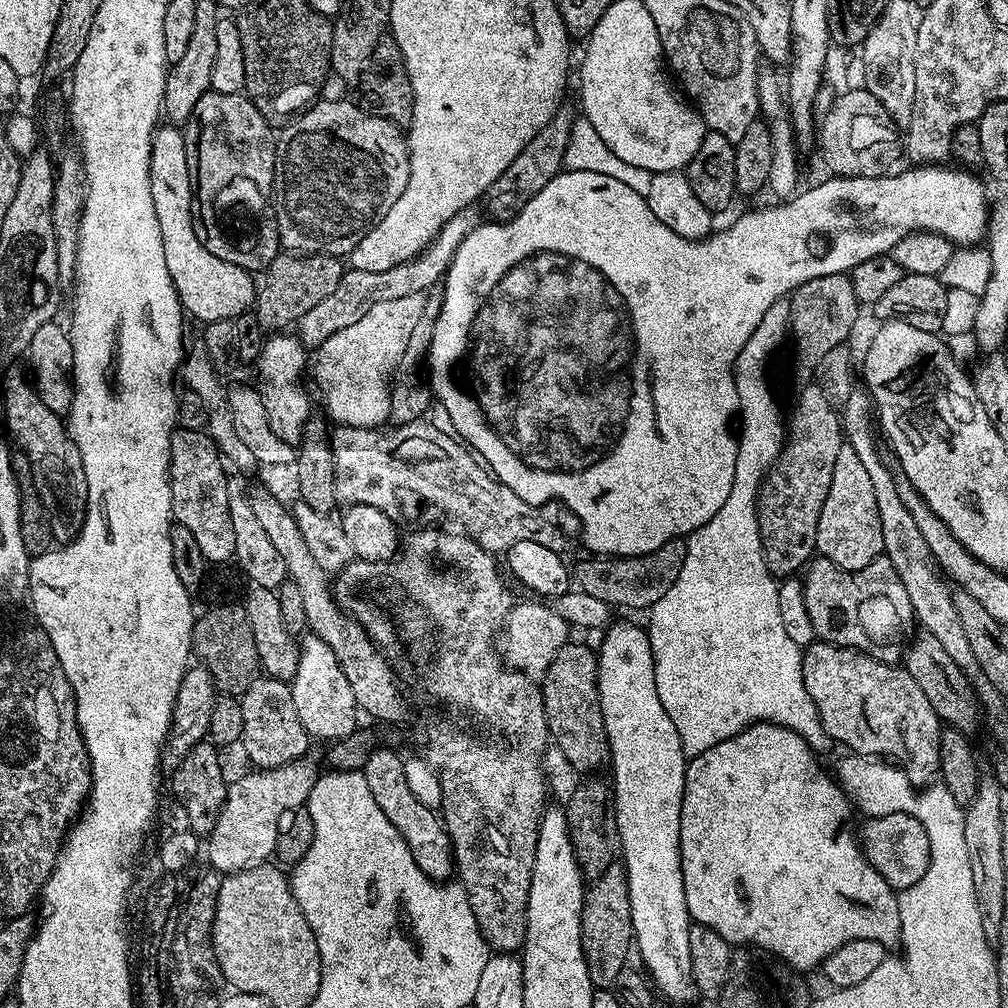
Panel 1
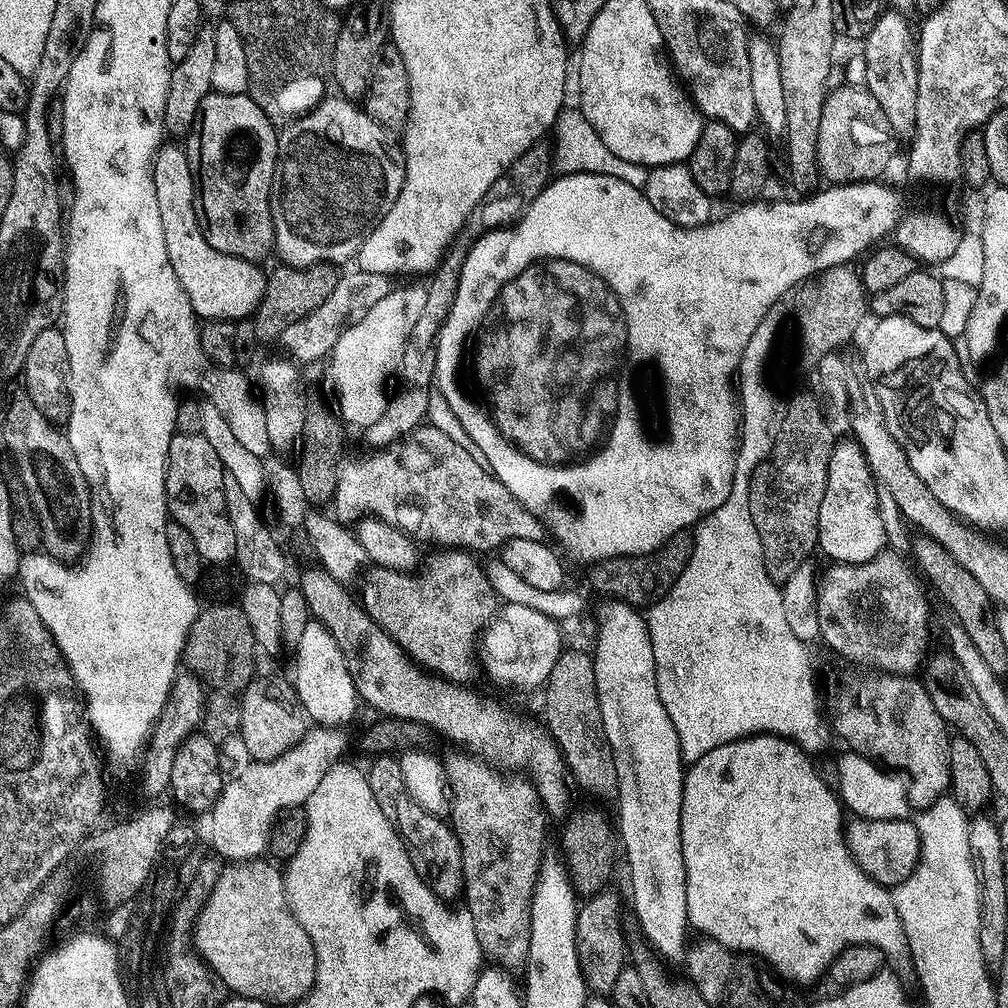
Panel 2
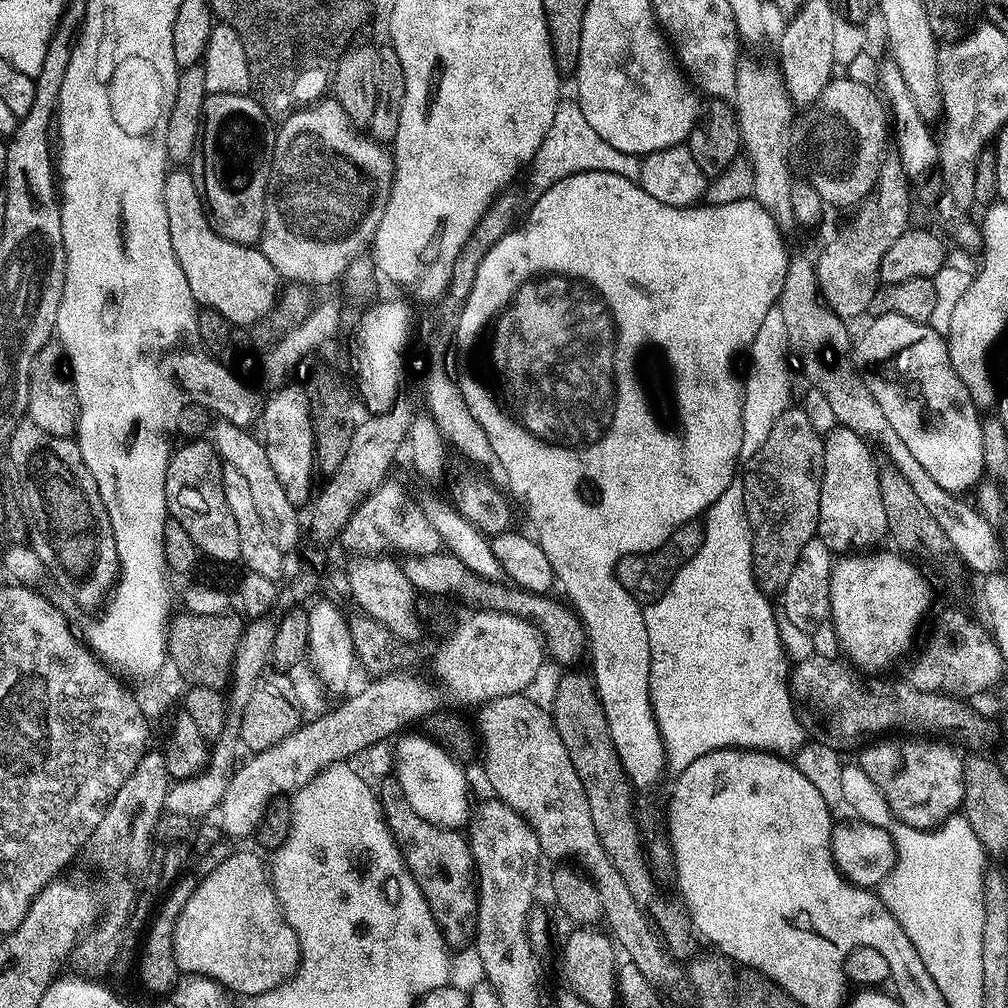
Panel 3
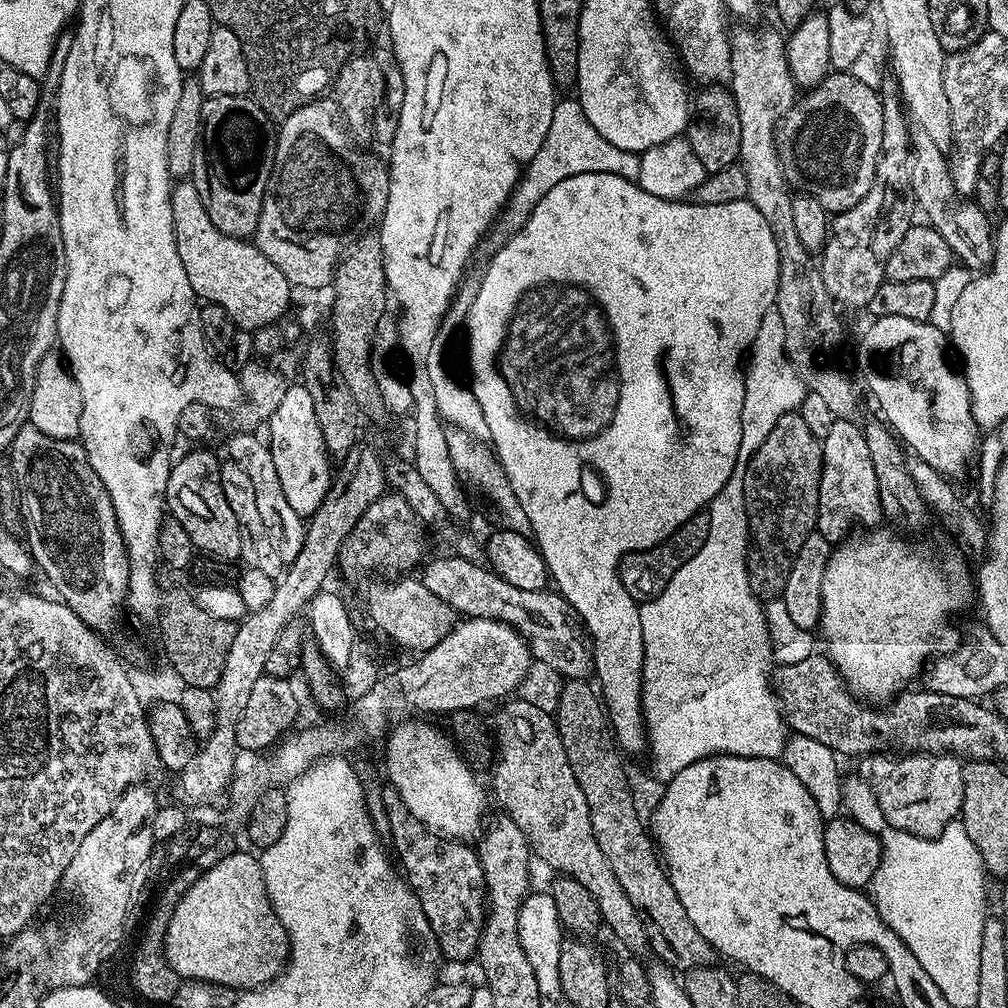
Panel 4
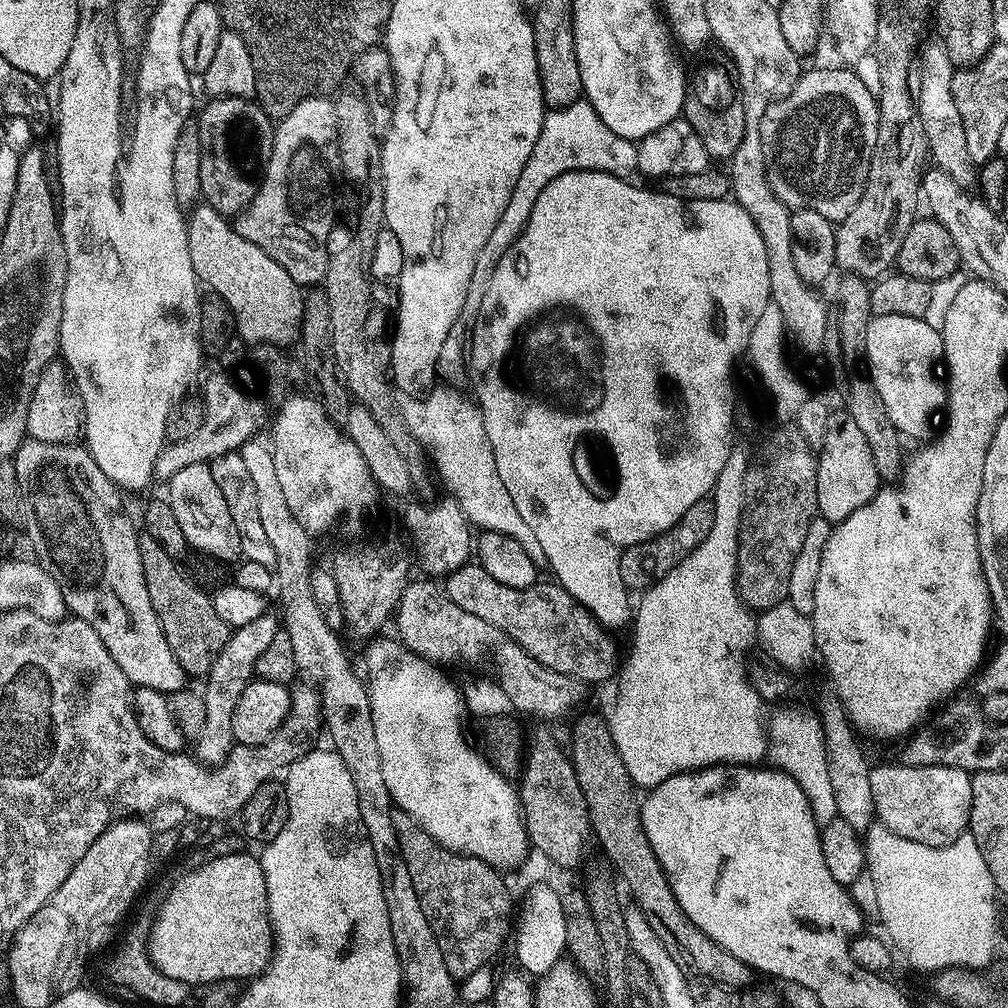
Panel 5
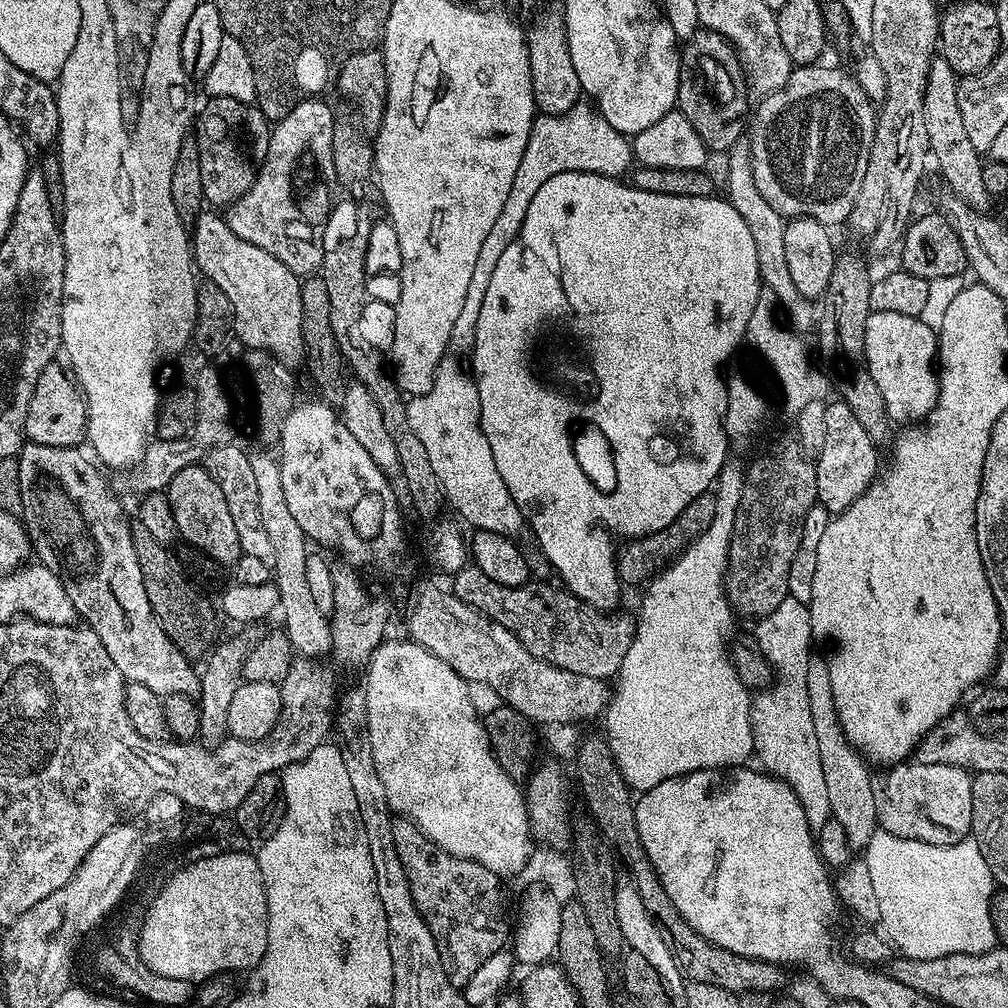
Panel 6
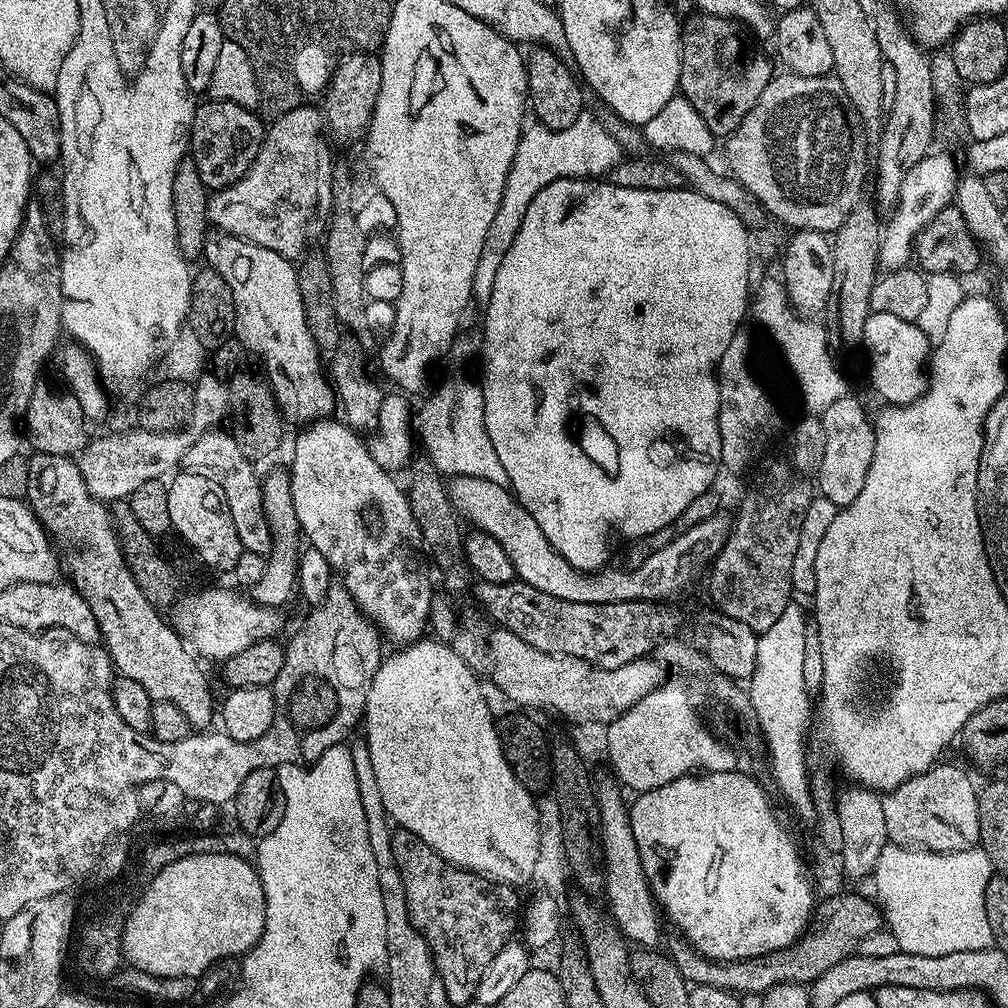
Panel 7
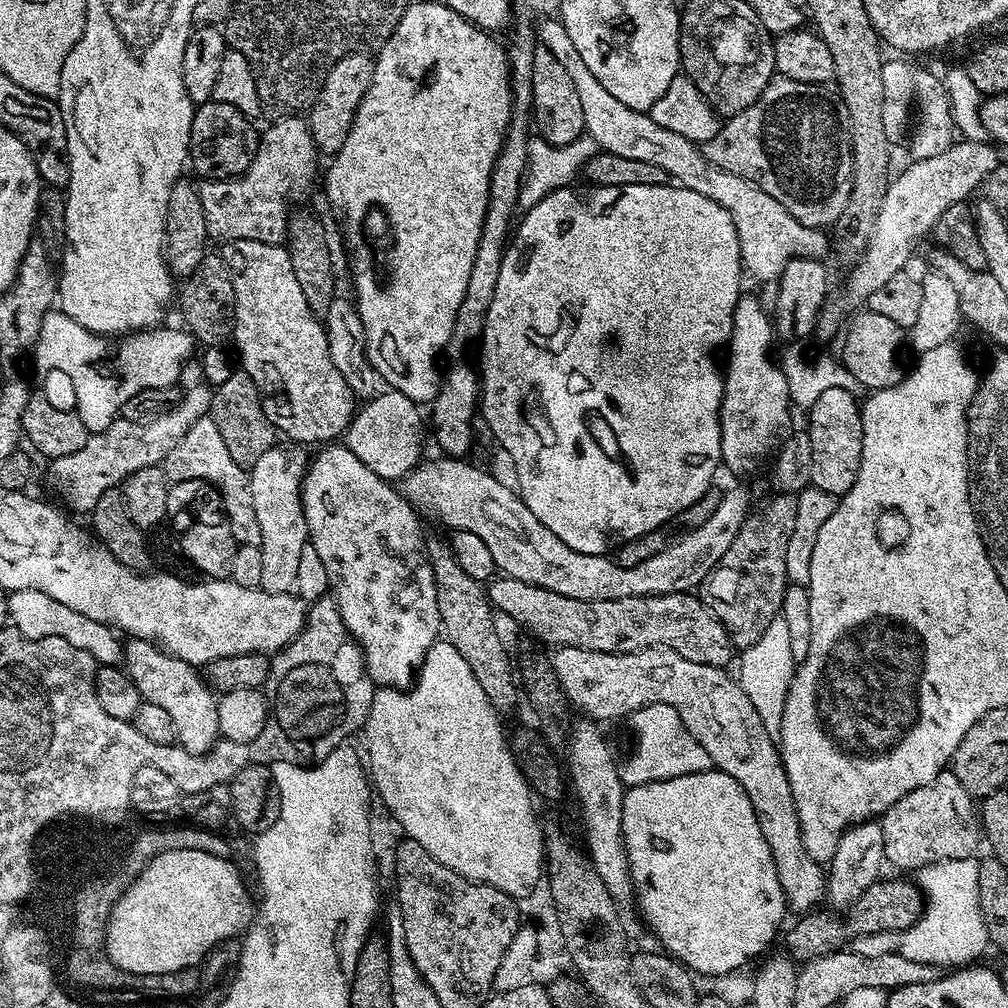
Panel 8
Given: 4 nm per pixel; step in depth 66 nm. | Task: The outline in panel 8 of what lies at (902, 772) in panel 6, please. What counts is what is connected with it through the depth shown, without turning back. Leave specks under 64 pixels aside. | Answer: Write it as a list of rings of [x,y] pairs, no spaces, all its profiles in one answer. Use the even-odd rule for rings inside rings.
[[[950,770],[941,772],[934,782],[898,798],[894,806],[882,813],[879,823],[885,839],[885,861],[896,868],[919,870],[940,860],[966,860],[977,855],[980,844],[982,848],[977,801]]]

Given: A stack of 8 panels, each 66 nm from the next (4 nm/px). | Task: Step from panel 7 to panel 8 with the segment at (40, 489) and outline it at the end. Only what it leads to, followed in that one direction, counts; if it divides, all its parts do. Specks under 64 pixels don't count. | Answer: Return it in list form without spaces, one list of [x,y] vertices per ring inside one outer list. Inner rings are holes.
[[[129,639],[124,644],[122,662],[134,686],[138,686],[141,701],[170,710],[179,747],[195,756],[203,756],[221,739],[217,693],[209,688],[207,679],[195,667],[180,657],[172,656],[150,639]]]

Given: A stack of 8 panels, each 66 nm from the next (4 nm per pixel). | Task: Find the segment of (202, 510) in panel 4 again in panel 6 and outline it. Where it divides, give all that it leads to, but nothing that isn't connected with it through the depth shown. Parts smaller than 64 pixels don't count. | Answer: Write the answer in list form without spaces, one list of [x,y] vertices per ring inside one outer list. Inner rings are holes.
[[[199,463],[192,464],[186,470],[182,470],[172,479],[166,489],[166,495],[172,509],[174,518],[178,522],[180,536],[183,537],[191,547],[200,548],[209,558],[221,566],[235,566],[238,558],[242,555],[240,551],[240,539],[238,530],[234,526],[234,518],[230,514],[230,506],[226,506],[226,494],[222,494],[222,486],[212,477],[209,472]]]

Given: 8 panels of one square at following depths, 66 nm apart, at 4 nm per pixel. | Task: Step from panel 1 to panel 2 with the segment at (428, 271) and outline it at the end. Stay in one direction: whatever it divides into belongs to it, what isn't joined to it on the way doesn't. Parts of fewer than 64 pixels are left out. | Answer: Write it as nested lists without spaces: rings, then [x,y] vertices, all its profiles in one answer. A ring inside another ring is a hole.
[[[363,270],[355,271],[348,272],[345,276],[343,273],[337,279],[330,298],[326,298],[326,302],[322,302],[322,306],[315,308],[306,318],[294,322],[294,326],[290,326],[280,335],[279,347],[284,347],[289,352],[285,353],[293,361],[299,362],[301,365],[308,364],[311,360],[322,359],[321,361],[323,361],[331,353],[338,338],[342,338],[344,331],[354,322],[358,322],[362,318],[362,314],[366,314],[366,310],[371,310],[379,300],[386,298],[386,294],[390,291],[389,277]]]

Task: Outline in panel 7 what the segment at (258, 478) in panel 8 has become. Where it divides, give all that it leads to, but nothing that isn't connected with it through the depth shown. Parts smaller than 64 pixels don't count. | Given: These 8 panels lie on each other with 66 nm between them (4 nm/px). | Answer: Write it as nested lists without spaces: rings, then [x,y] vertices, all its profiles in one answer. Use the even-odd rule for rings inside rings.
[[[284,471],[272,472],[264,476],[261,489],[263,492],[263,508],[272,530],[272,553],[267,559],[266,571],[261,581],[250,590],[251,599],[261,606],[280,608],[296,592],[297,562],[302,546],[300,524],[294,514],[293,494],[290,490],[289,475]]]

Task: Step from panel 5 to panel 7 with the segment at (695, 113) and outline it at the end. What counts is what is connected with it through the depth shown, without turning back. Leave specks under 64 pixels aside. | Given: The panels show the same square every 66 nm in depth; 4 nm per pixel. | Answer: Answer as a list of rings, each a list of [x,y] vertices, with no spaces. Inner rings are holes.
[[[705,12],[695,15],[682,24],[679,91],[698,110],[713,136],[727,138],[772,81],[773,61],[760,52],[747,52],[733,21]]]

